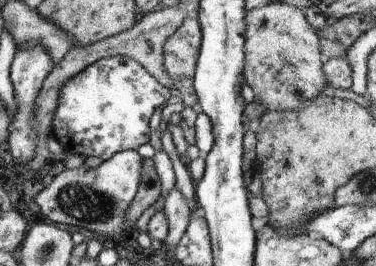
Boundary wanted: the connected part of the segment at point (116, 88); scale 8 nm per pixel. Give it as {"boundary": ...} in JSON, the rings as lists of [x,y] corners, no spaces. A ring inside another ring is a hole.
{"boundary":[[[128,56],[99,59],[78,75],[62,83],[52,120],[52,134],[65,152],[78,159],[98,157],[105,162],[122,150],[138,150],[150,142],[150,119],[155,108],[165,101],[173,101],[170,88],[161,85],[143,65]]]}

